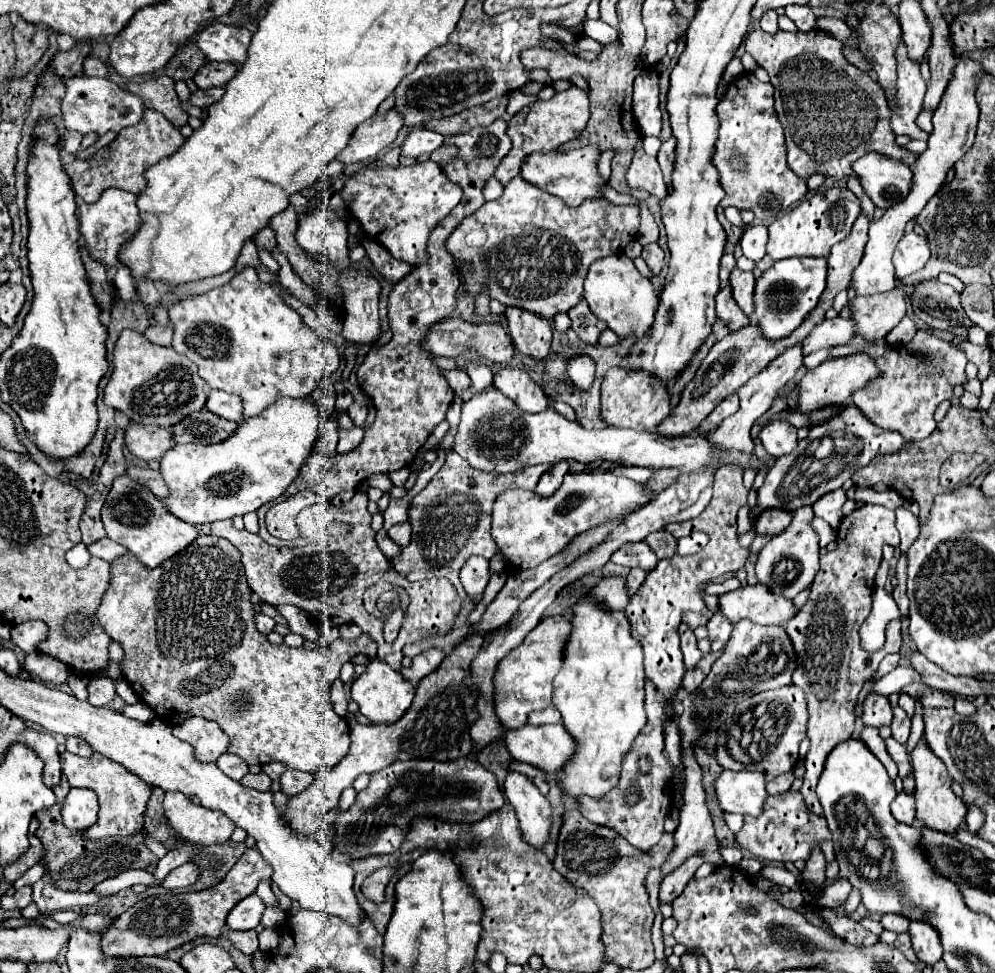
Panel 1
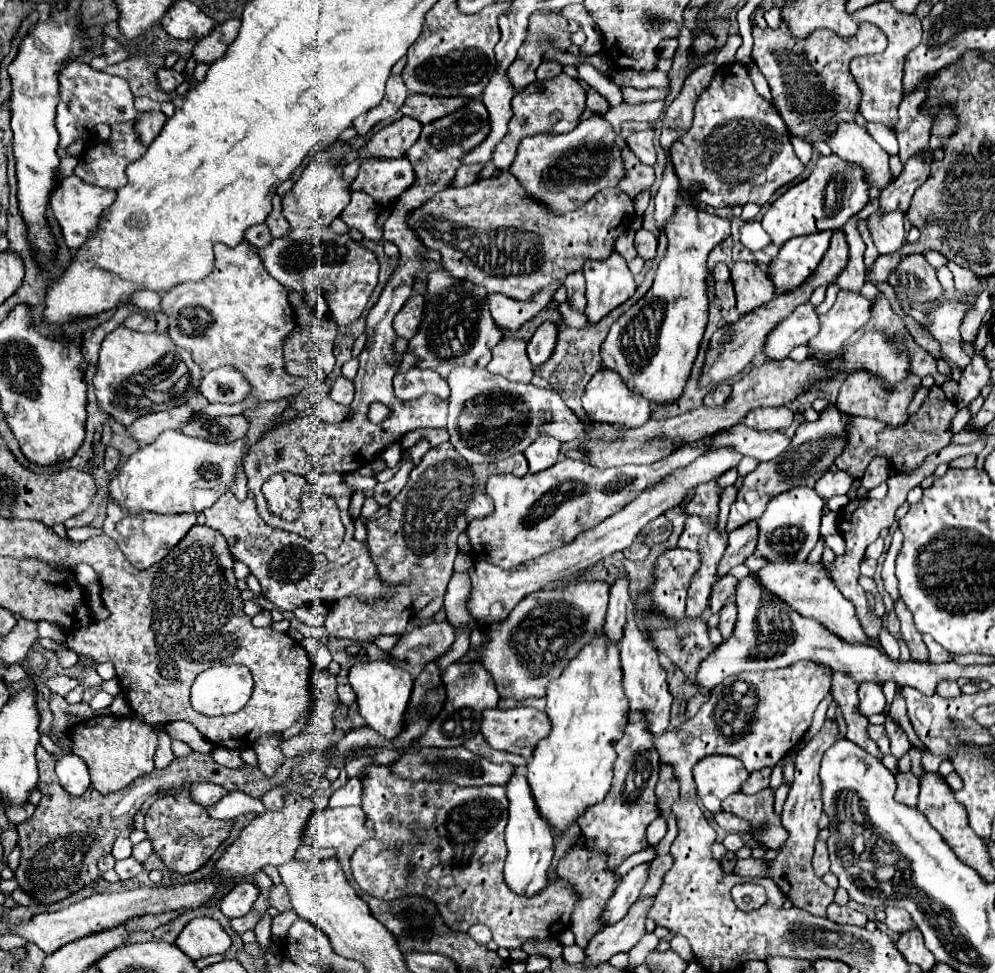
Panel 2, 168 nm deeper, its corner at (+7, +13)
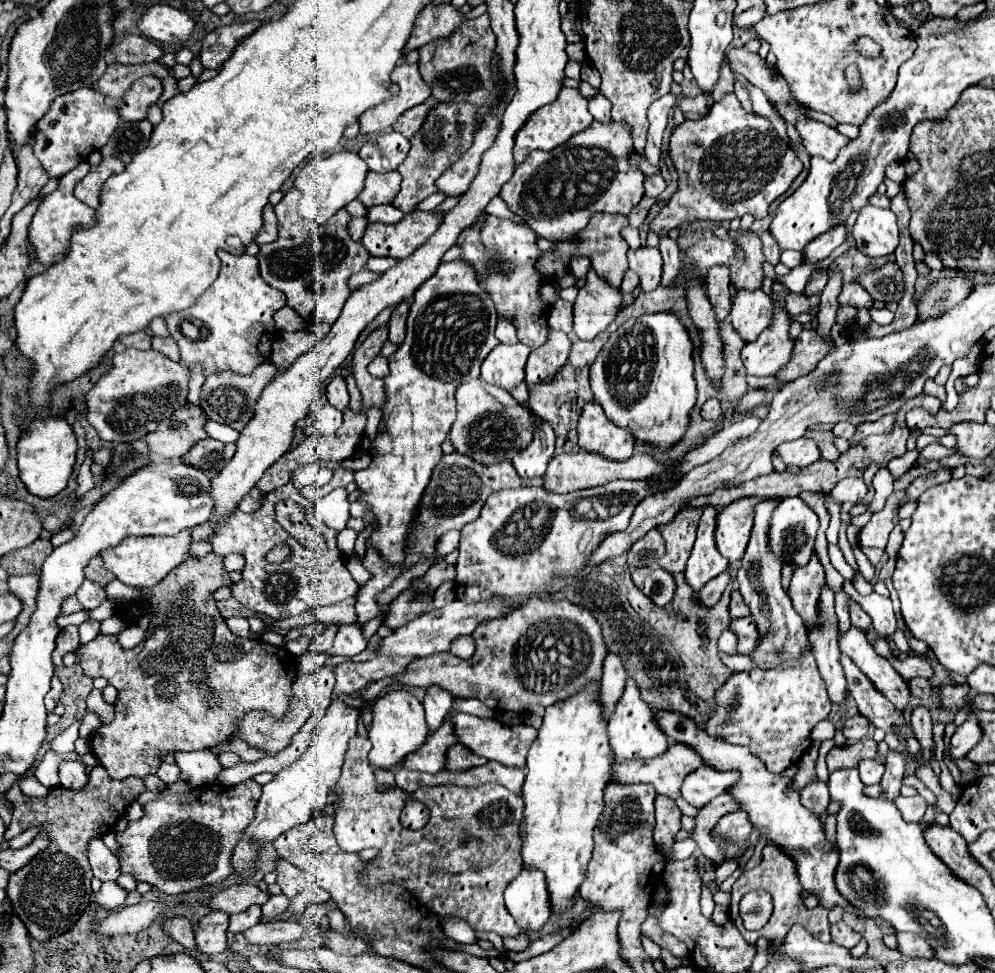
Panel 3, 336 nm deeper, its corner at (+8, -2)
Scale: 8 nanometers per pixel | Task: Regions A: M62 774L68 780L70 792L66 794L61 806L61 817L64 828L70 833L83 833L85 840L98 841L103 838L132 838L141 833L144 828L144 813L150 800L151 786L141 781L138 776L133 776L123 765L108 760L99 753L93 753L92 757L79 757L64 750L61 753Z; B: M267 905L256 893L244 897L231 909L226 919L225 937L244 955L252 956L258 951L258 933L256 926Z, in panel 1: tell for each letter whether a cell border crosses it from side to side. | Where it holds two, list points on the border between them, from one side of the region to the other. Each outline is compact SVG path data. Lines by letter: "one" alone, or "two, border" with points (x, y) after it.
A: two, border (71, 788), (89, 788), (96, 795), (98, 803), (97, 820), (82, 832)
B: two, border (226, 929), (240, 930), (254, 930)

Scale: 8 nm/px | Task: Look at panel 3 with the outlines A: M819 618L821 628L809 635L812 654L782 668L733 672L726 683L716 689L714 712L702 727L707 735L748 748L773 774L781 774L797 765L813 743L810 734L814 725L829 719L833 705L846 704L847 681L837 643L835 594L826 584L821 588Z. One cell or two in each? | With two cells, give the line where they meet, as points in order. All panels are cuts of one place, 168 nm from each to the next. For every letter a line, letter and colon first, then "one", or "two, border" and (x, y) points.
A: two, border (812, 653), (820, 678), (824, 683), (826, 694), (833, 704)

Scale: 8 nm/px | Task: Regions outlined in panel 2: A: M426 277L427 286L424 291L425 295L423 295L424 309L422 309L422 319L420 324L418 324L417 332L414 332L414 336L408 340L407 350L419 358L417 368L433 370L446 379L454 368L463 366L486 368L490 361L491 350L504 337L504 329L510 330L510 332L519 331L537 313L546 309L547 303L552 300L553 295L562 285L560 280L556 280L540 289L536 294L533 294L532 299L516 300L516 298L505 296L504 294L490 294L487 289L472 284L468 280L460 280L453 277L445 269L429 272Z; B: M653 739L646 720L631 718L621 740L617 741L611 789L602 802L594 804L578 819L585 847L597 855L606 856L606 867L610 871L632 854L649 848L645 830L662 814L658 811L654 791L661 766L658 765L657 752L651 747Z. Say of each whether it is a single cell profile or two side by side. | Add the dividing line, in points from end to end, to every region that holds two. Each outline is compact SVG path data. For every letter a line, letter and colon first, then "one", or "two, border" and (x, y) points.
A: two, border (490, 294), (487, 297), (490, 315), (503, 329)
B: one

